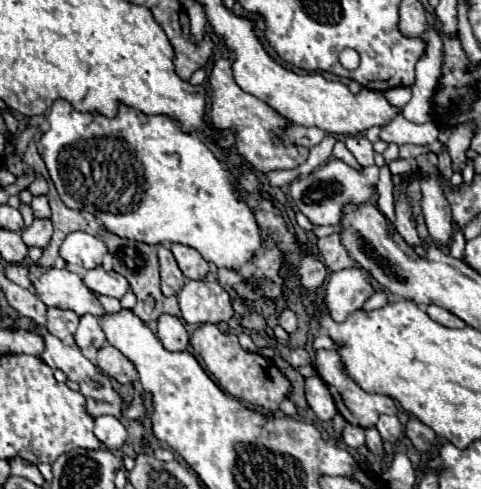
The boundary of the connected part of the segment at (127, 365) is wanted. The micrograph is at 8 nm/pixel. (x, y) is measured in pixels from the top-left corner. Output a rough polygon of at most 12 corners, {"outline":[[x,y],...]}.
{"outline":[[114,346],[98,350],[96,366],[130,384],[138,372],[134,364]]}

